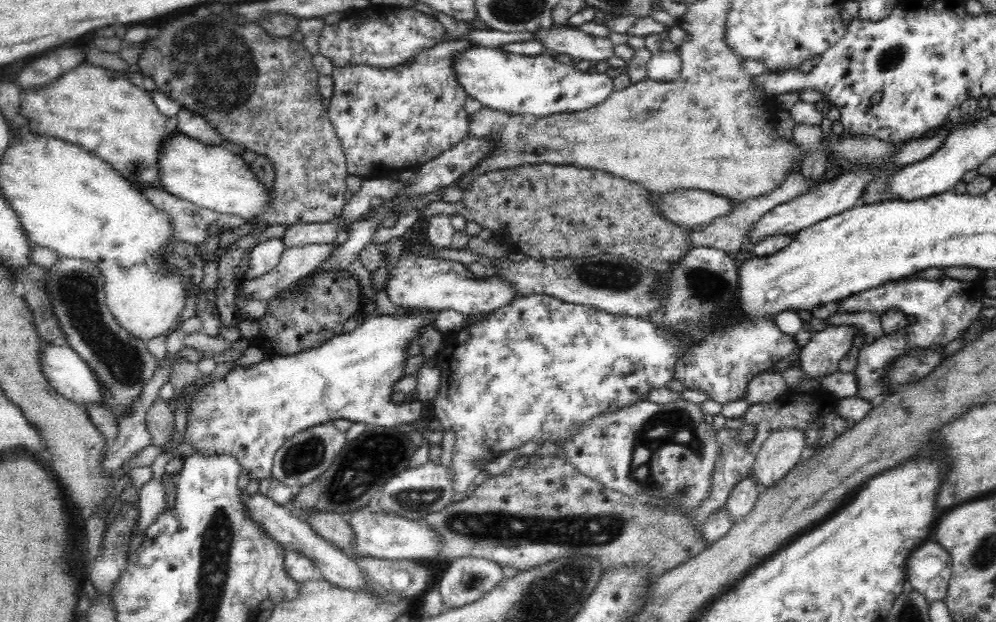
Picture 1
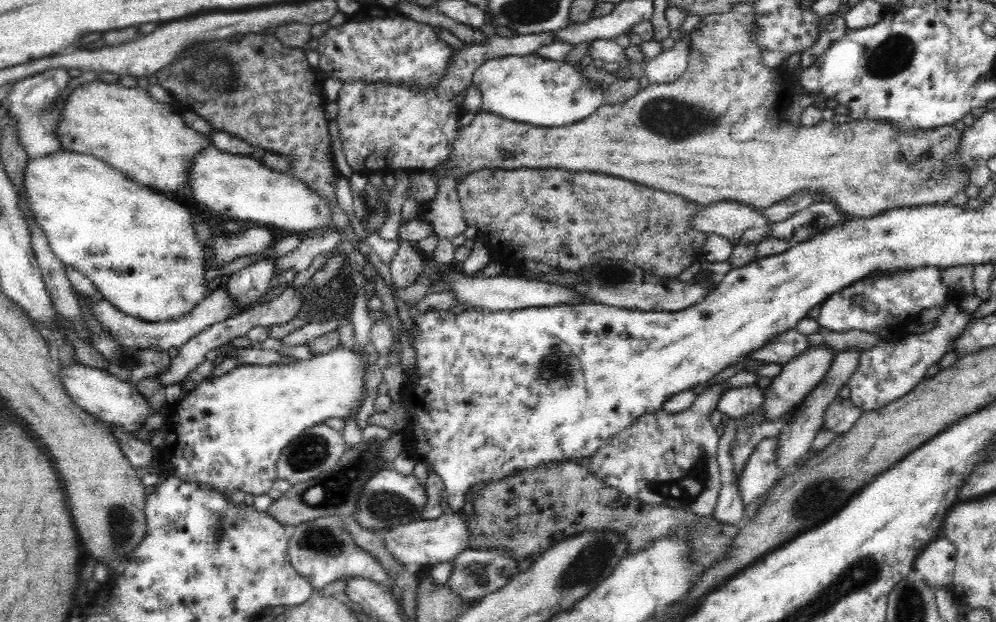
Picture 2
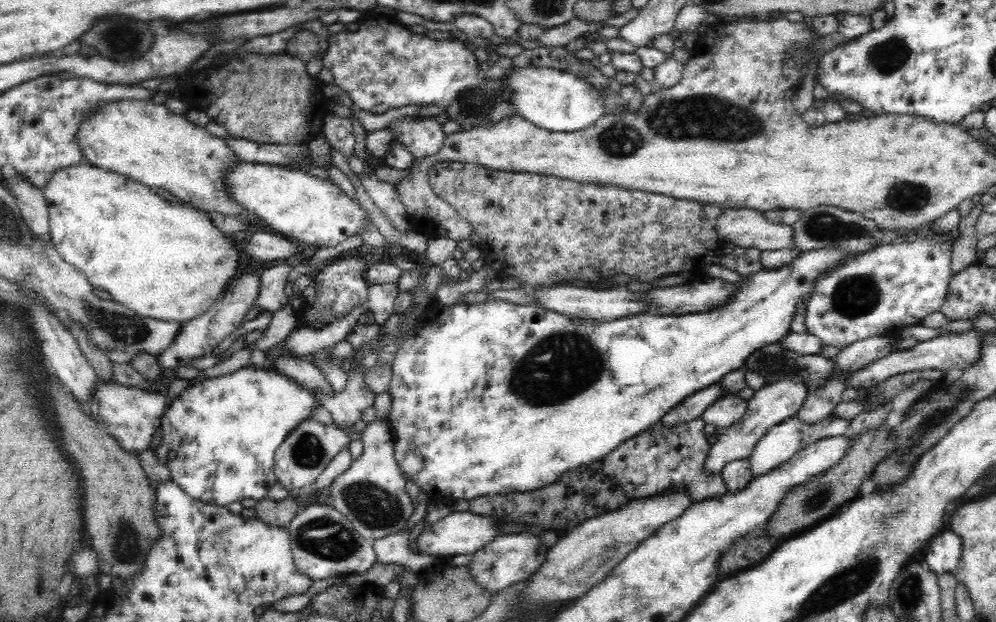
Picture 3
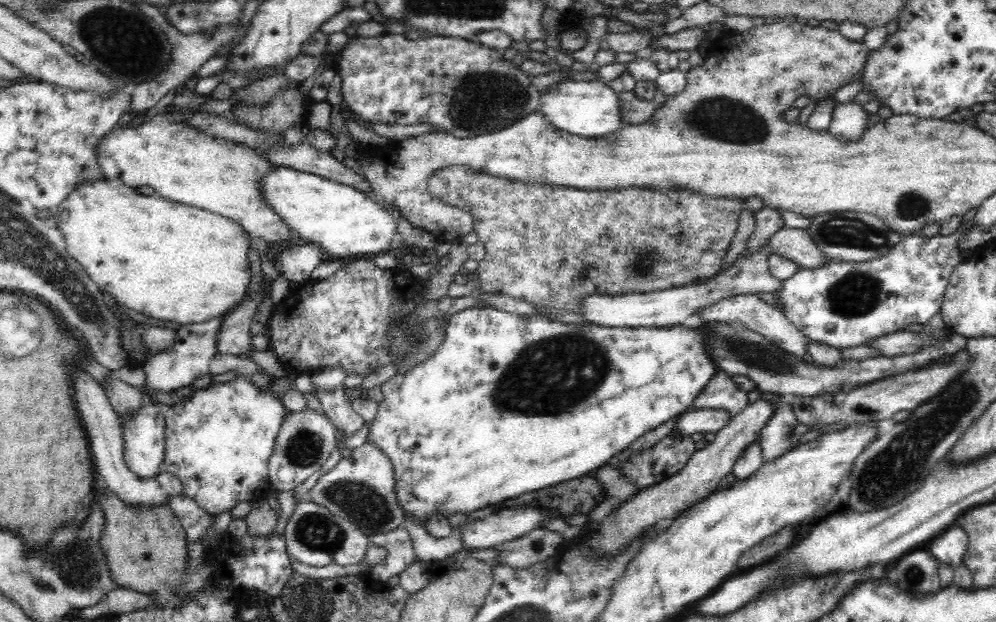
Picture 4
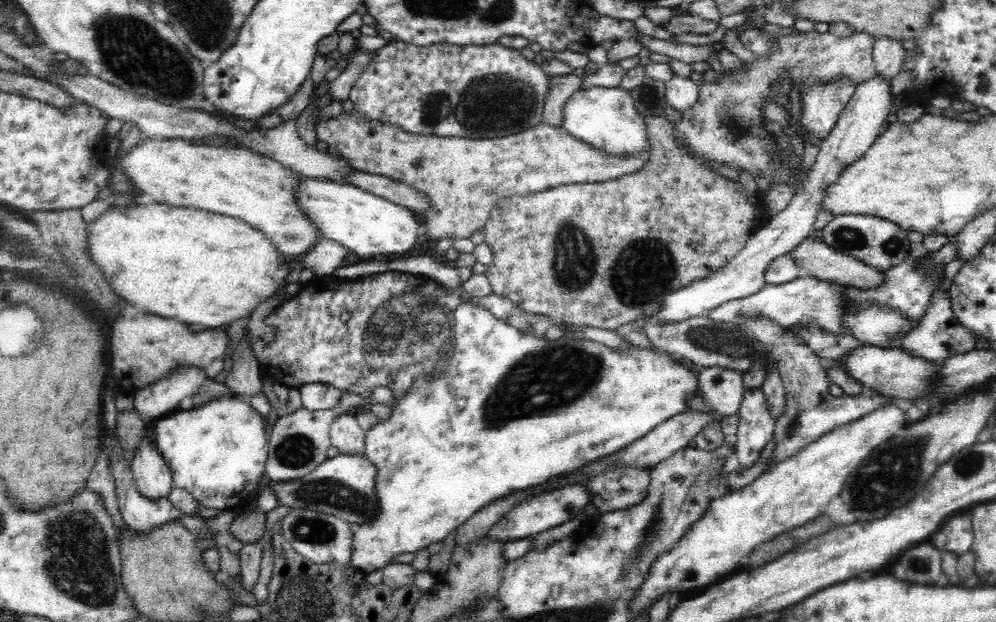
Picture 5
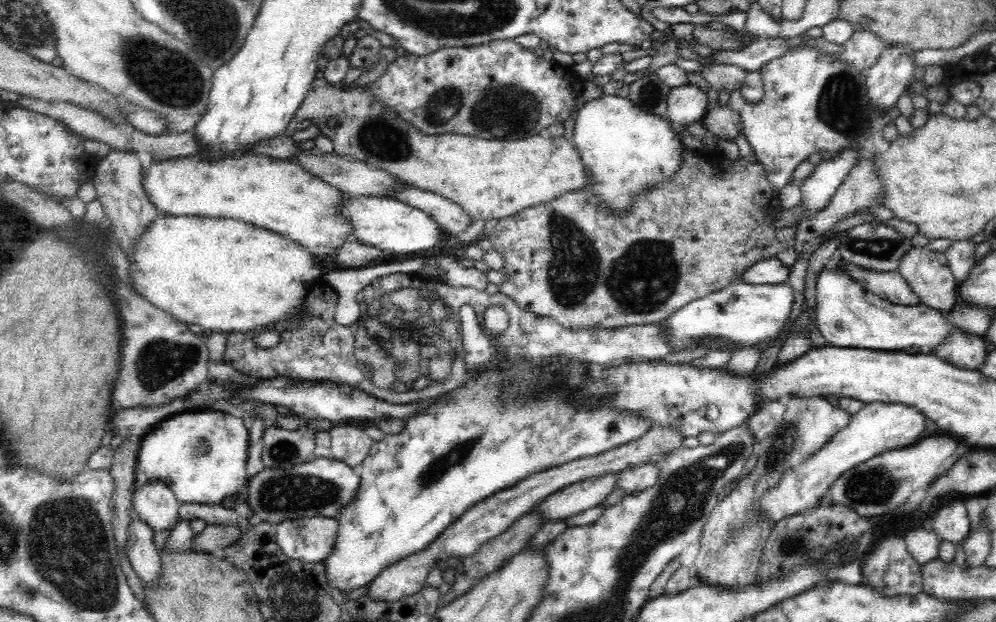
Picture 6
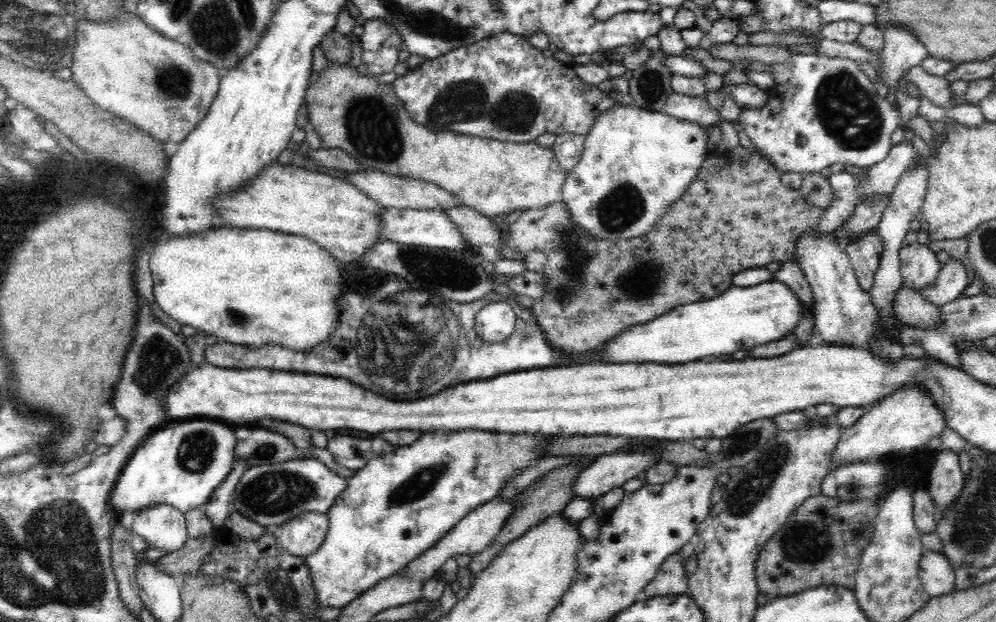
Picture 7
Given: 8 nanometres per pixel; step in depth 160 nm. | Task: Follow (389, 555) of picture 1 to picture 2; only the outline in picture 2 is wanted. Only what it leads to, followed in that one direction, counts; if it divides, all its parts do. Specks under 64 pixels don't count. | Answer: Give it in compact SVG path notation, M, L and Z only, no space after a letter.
M444 509L442 515L434 519L416 519L411 523L402 523L393 529L386 529L379 533L382 536L385 548L397 558L401 564L416 567L420 564L430 566L446 561L453 561L458 553L464 552L469 546L469 528L463 520L462 511L449 511Z

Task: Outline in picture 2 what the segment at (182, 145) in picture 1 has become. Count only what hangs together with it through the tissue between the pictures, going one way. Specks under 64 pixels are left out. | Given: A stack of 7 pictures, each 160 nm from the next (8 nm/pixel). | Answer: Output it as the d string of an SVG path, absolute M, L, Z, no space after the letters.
M214 145L202 149L189 170L188 192L192 198L211 210L228 214L230 218L262 222L284 234L314 234L335 227L331 216L333 206L290 172L277 172L254 157L238 156L218 150Z

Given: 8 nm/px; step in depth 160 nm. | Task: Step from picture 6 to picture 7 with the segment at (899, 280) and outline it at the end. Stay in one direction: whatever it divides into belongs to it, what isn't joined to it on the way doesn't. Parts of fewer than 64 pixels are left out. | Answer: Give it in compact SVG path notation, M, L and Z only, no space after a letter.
M900 287L895 296L894 311L900 325L909 326L913 330L936 330L942 325L940 307L927 302L920 293L908 287Z

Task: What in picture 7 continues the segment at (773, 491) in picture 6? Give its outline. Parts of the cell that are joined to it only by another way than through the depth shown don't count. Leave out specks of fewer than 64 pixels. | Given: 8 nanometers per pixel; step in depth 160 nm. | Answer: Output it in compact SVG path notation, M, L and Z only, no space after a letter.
M904 385L866 409L860 420L846 429L833 453L838 464L858 463L870 454L911 453L923 449L932 438L940 437L946 421L929 390L921 386Z

